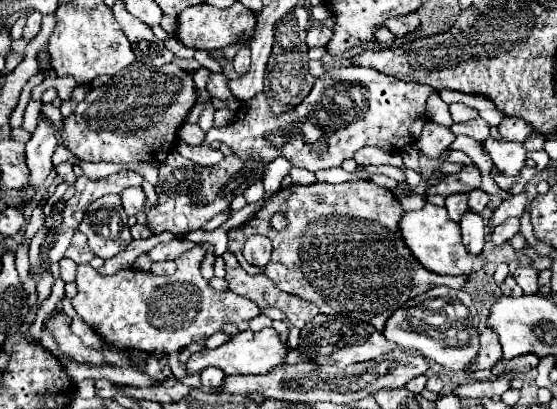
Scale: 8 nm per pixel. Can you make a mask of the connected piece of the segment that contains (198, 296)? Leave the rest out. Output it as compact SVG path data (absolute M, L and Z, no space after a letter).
M200 245L176 259L178 269L170 277L158 277L150 271L122 269L110 277L98 275L90 265L80 265L76 283L78 295L72 299L76 313L88 323L108 345L118 349L140 349L150 355L168 355L194 341L204 341L212 333L220 331L222 323L230 317L230 323L250 321L260 315L254 301L236 293L222 293L210 287L200 273L204 259Z

